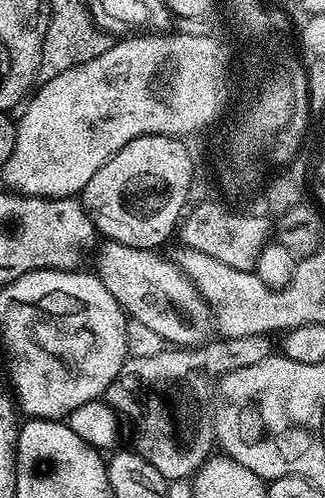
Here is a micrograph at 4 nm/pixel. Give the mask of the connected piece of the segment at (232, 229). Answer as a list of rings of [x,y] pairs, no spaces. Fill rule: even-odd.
[[[202,201],[194,210],[192,209],[180,221],[180,237],[182,233],[183,241],[181,244],[185,248],[204,251],[204,255],[212,255],[212,259],[220,259],[220,263],[236,267],[236,271],[253,273],[257,270],[262,252],[272,241],[272,221],[269,216],[257,217],[254,213],[222,213],[221,207],[214,201]]]

